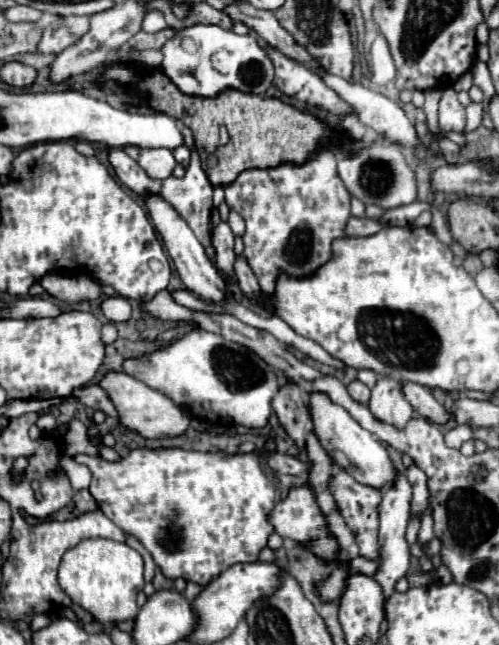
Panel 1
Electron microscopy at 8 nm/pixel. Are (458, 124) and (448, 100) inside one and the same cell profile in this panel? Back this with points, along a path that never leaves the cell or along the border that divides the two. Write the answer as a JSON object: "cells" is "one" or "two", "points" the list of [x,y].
{"cells":"one","points":[[444,104]]}

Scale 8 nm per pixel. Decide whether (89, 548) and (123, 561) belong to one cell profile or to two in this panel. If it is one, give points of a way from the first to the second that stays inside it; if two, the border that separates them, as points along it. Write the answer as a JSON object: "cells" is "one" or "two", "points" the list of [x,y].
{"cells":"one","points":[[103,567]]}

